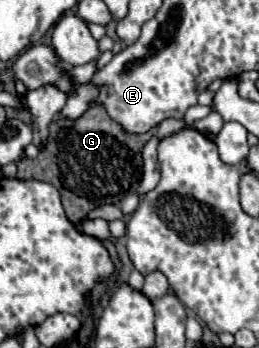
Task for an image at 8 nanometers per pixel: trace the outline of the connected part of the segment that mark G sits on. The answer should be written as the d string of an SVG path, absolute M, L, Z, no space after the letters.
M93 104L77 120L55 120L49 126L49 142L43 144L37 158L21 158L17 162L19 180L41 180L53 184L59 194L67 218L77 224L81 222L95 206L119 204L127 194L135 194L143 174L141 150L145 142L157 134L157 128L151 128L145 134L129 134L121 124L109 118L107 110L101 104Z

